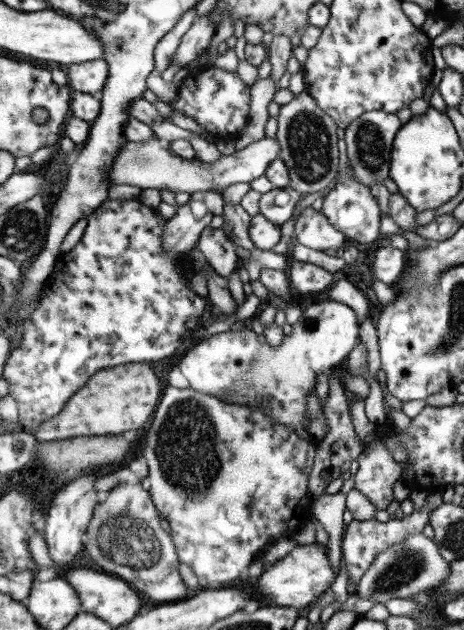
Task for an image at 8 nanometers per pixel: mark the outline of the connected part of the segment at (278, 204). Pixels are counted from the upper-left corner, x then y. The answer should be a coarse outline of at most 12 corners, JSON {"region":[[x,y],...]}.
{"region":[[272,187],[258,200],[261,216],[281,226],[291,218],[298,193]]}

